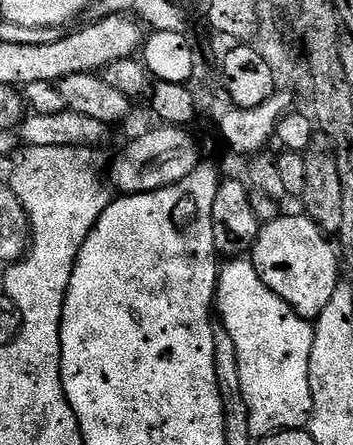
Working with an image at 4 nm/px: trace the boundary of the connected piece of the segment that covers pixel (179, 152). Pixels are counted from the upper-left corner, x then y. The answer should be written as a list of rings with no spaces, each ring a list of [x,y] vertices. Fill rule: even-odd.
[[[159,125],[156,131],[139,135],[119,156],[111,167],[111,183],[119,187],[118,194],[144,195],[165,189],[189,175],[200,162],[199,147],[186,126]]]

